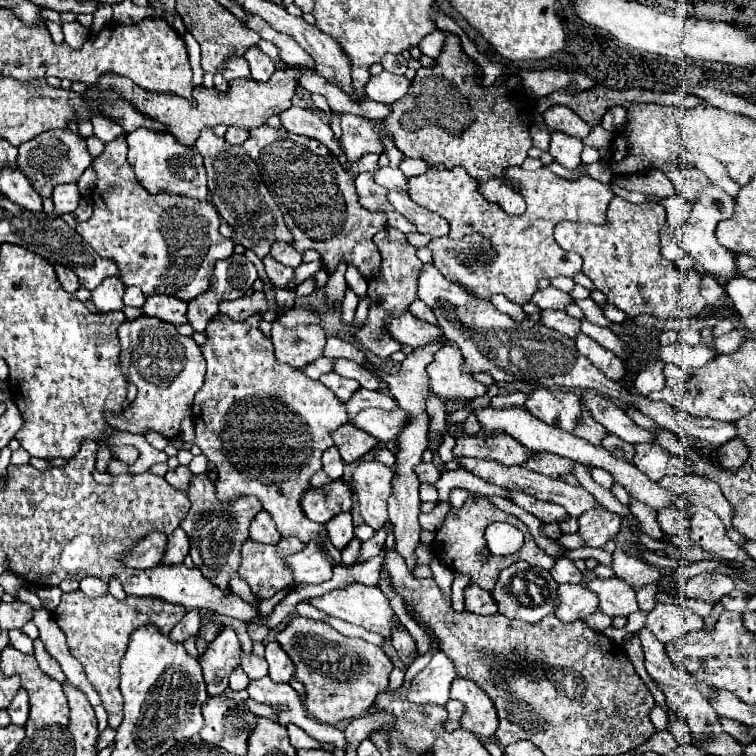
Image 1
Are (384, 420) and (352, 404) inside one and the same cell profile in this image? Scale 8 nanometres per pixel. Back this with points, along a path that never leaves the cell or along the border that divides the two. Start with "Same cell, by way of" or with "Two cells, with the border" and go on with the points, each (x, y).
Two cells, with the border (353, 422), (353, 419), (356, 418), (356, 416), (361, 411), (370, 408), (392, 411), (397, 405)

